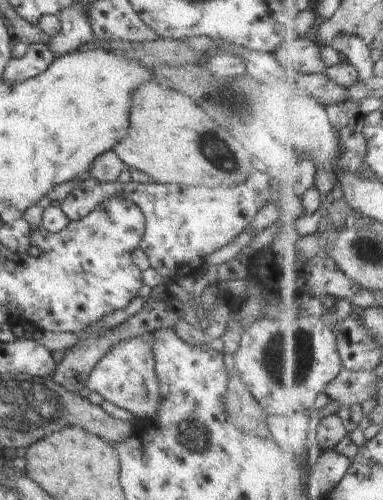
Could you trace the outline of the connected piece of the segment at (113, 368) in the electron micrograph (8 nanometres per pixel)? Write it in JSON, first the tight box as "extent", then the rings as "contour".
{"extent":[87,334,162,419],"contour":[[[152,334],[131,338],[114,345],[97,363],[90,373],[87,386],[98,392],[104,400],[128,410],[137,419],[151,419],[160,408],[162,395],[155,360],[151,351]]]}

